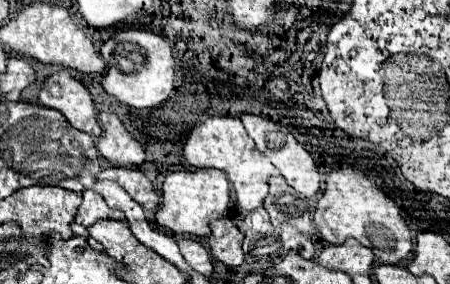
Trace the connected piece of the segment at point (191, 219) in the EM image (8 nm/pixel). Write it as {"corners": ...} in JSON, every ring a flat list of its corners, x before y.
{"corners":[[197,169,197,171,175,171,165,177,163,201,155,213,155,223,173,231,175,235,207,237,209,221,219,219,229,207,229,181,225,173,217,169]]}

